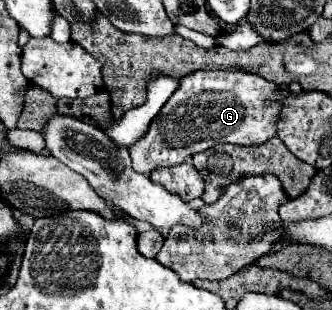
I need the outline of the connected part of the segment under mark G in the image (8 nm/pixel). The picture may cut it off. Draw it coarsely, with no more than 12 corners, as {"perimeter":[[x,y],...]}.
{"perimeter":[[243,70],[181,76],[129,148],[135,172],[221,142],[267,142],[279,88]]}

